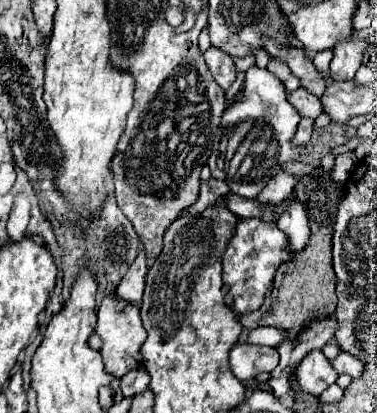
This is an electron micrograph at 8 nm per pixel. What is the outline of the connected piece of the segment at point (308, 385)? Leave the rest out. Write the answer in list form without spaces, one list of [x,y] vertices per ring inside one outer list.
[[[311,350],[297,366],[297,382],[303,392],[319,396],[325,388],[335,384],[339,374],[321,350]]]

